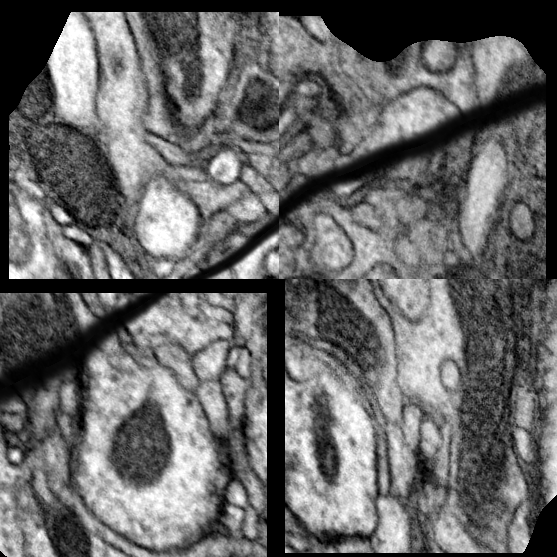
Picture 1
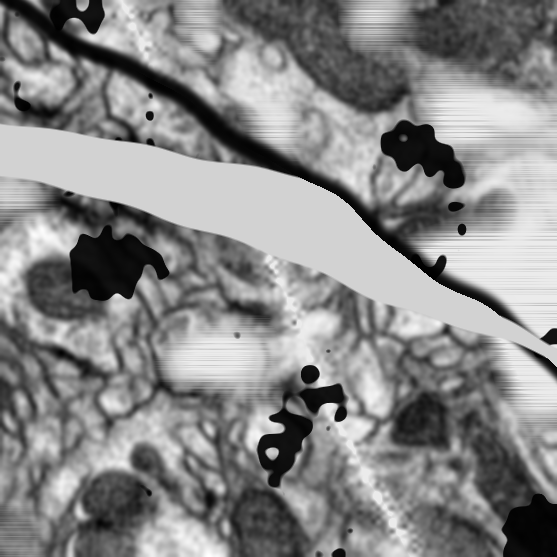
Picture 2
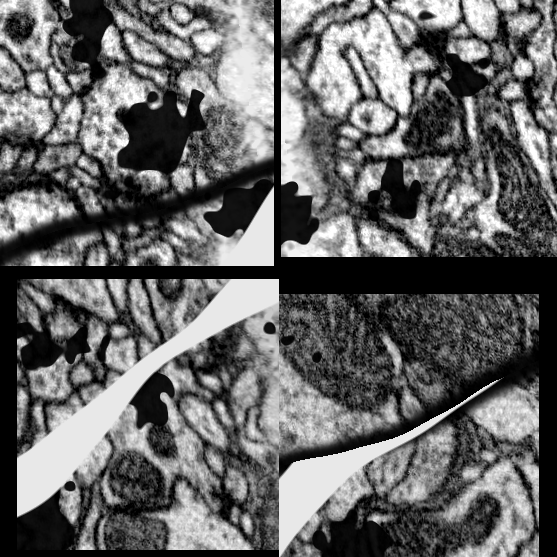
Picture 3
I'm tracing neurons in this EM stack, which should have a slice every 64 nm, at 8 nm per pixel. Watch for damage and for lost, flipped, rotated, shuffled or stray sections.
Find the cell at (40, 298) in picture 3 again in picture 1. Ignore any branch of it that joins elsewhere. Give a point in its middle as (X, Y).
(69, 396)

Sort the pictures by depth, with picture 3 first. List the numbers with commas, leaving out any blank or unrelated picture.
3, 2, 1

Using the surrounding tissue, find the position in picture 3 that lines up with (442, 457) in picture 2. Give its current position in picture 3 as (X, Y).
(465, 174)

